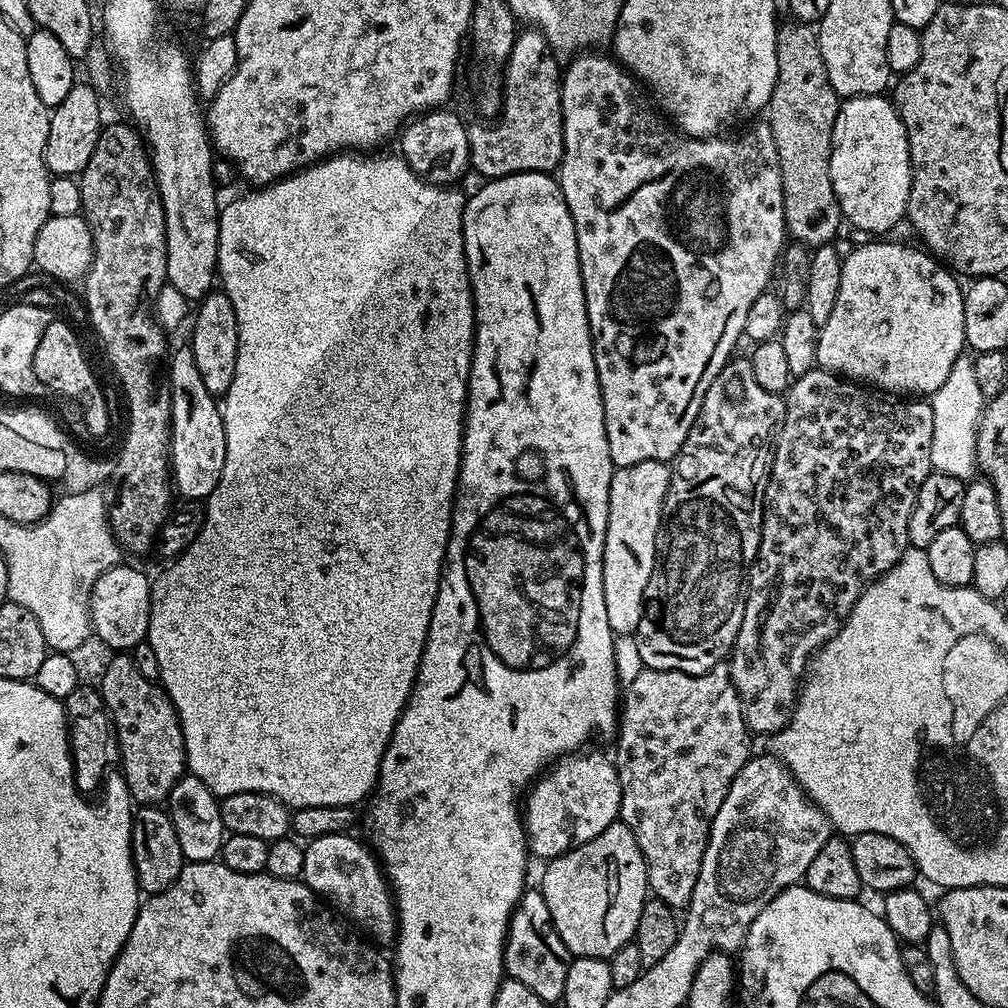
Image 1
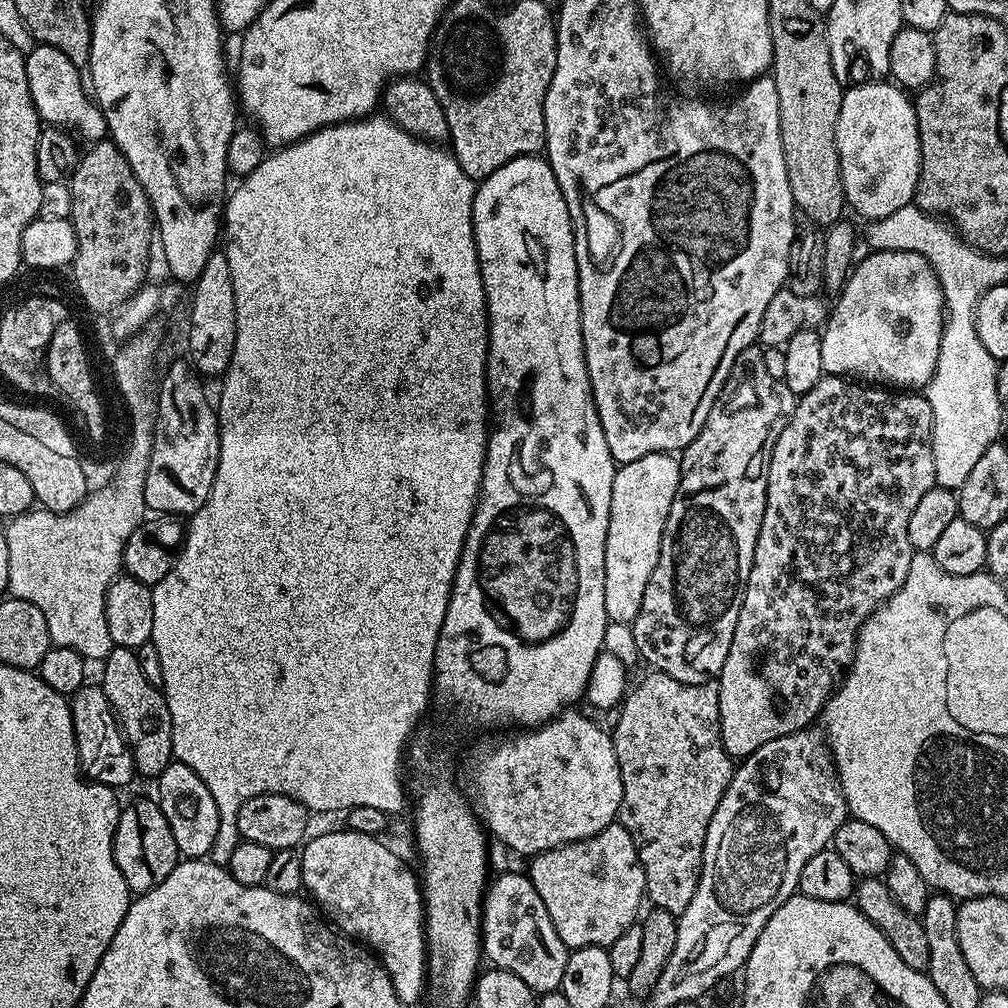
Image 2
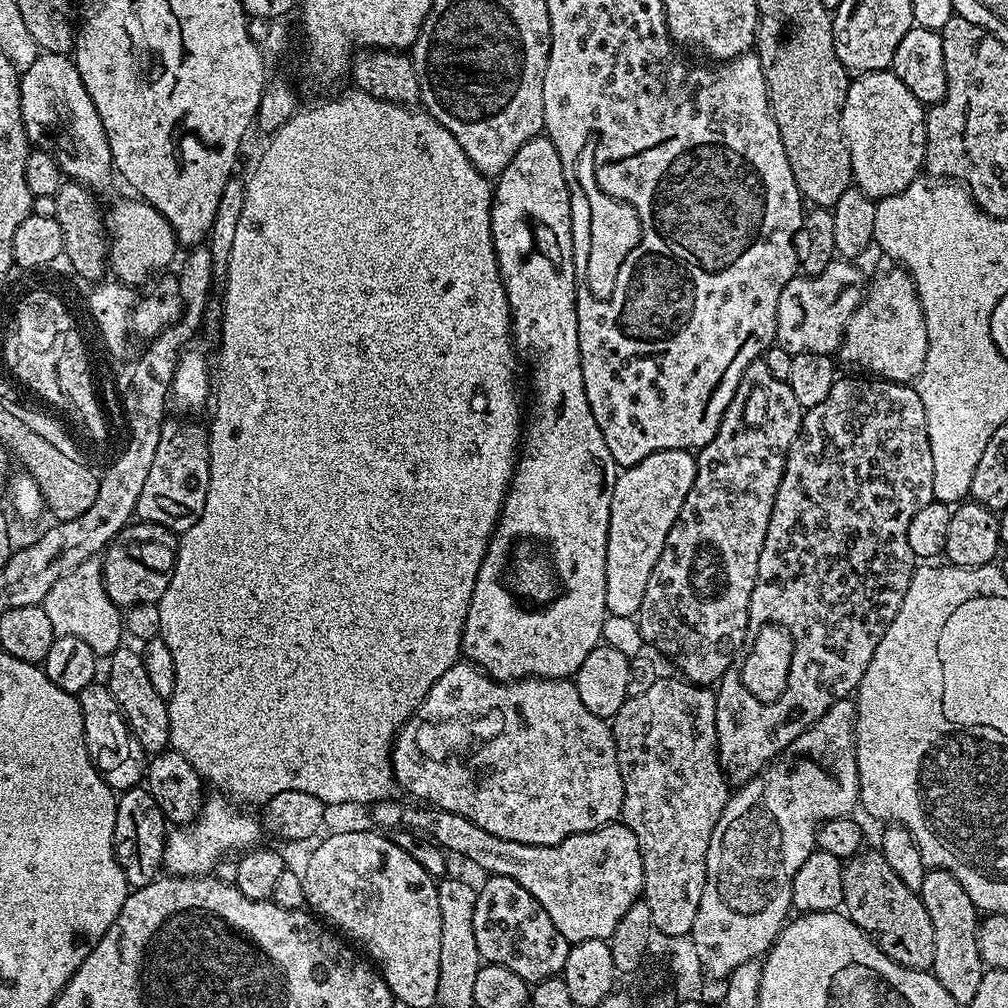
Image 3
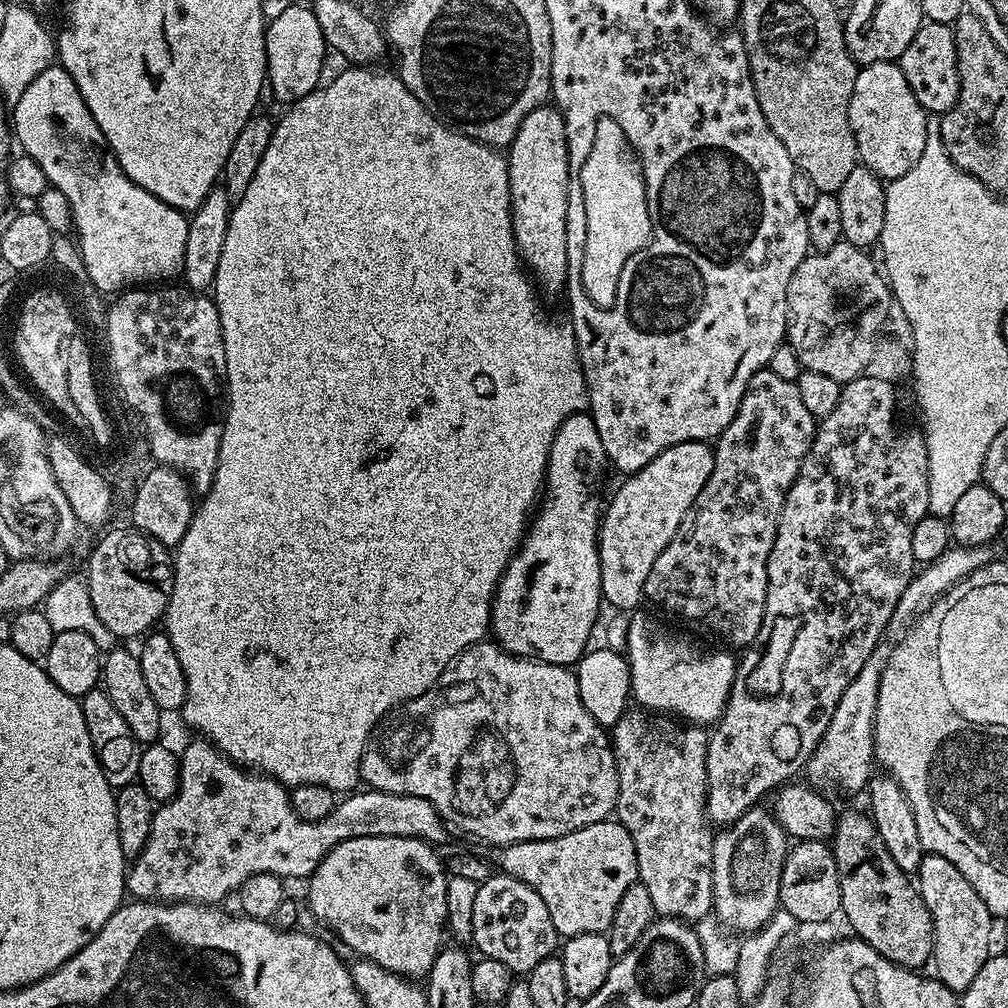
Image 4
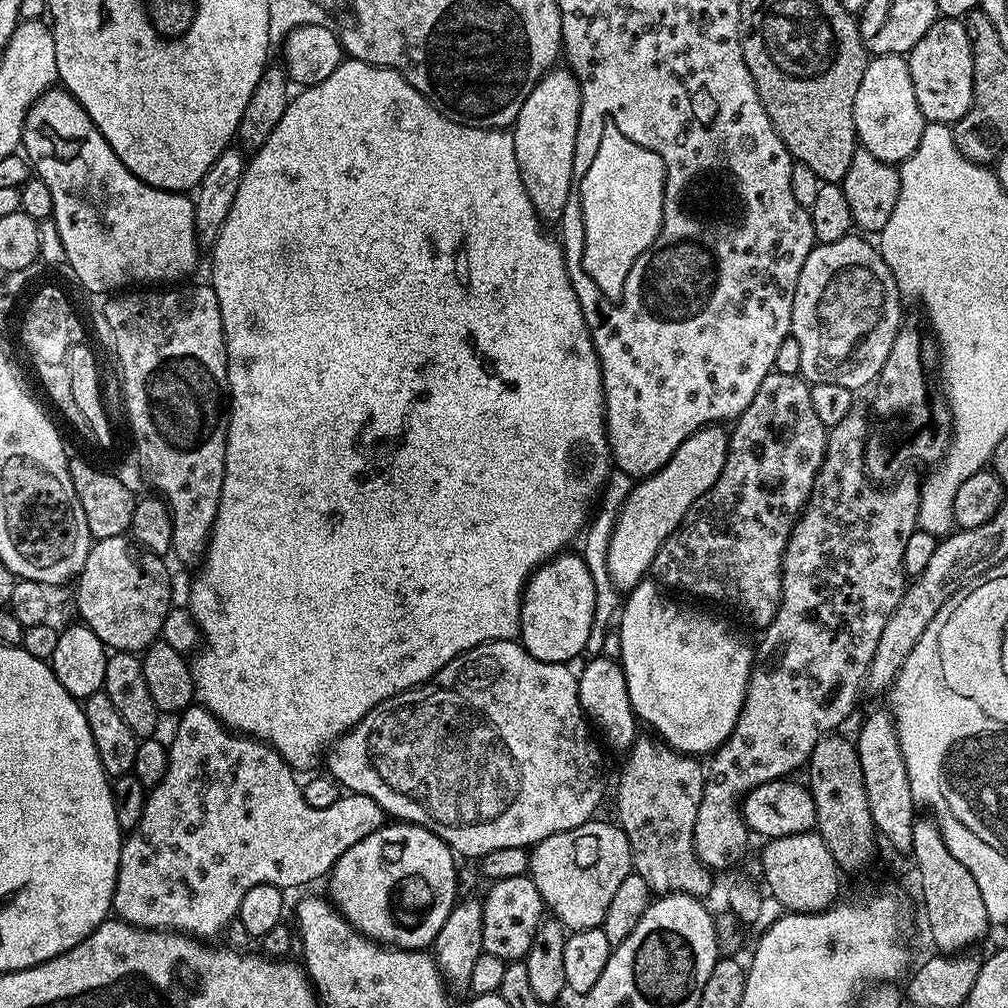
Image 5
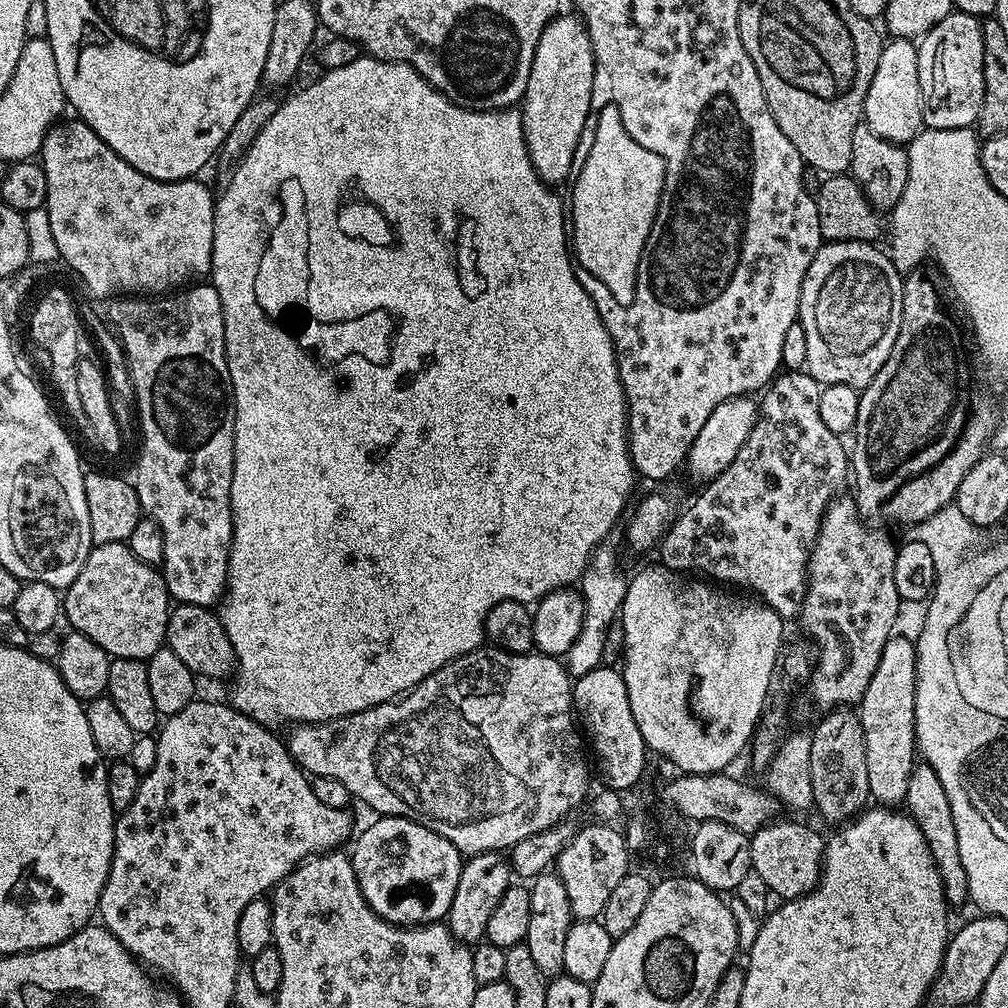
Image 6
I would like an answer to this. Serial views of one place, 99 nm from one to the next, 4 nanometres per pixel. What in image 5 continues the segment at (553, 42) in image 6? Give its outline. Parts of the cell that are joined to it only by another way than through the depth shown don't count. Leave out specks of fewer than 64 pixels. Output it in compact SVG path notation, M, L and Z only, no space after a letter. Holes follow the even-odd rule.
M556 66L530 90L530 98L522 102L522 110L518 110L518 118L511 129L518 170L541 221L559 221L566 198L570 198L579 113L580 81L567 67Z

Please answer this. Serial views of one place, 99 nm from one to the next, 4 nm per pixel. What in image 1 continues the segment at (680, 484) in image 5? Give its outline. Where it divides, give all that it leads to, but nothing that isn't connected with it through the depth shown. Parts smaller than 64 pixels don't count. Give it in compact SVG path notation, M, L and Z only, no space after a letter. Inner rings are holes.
M662 460L638 462L612 473L604 539L604 597L613 637L633 635L644 613L644 591L656 568L656 535L671 477L671 467Z

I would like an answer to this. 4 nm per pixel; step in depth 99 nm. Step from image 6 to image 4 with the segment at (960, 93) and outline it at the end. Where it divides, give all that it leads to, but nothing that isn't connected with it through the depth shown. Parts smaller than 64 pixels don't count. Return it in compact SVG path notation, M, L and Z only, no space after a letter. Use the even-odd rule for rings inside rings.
M933 20L921 24L918 34L914 34L914 42L906 46L898 63L914 98L918 98L925 112L943 114L952 109L960 89L956 34L953 25L939 24Z

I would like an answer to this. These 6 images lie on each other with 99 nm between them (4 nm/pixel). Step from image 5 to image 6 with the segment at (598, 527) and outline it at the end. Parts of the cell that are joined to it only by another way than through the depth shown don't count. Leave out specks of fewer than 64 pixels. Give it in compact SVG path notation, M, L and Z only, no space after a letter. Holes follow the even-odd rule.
M619 529L608 532L606 538L592 552L587 568L581 576L580 593L584 600L582 630L564 658L569 675L574 678L582 677L592 669L601 667L606 634L609 633L609 626L617 621L620 608L624 604L628 580L618 568L618 546L620 544L621 547L623 538Z

